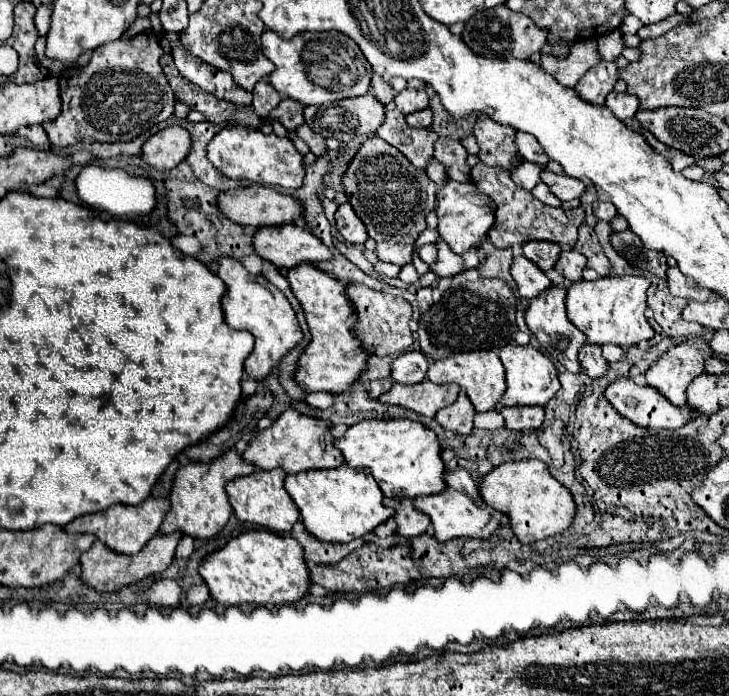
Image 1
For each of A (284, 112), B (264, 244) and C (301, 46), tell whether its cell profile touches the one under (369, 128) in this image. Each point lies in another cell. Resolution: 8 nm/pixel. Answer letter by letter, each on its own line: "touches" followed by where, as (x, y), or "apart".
A: touches (303, 114)
B: apart
C: touches (337, 100)

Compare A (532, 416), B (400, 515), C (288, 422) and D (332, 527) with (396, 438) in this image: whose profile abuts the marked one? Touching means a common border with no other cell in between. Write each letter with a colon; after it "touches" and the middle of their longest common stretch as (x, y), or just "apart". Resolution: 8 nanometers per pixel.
A: apart
B: touches (399, 497)
C: touches (338, 451)
D: touches (370, 476)

